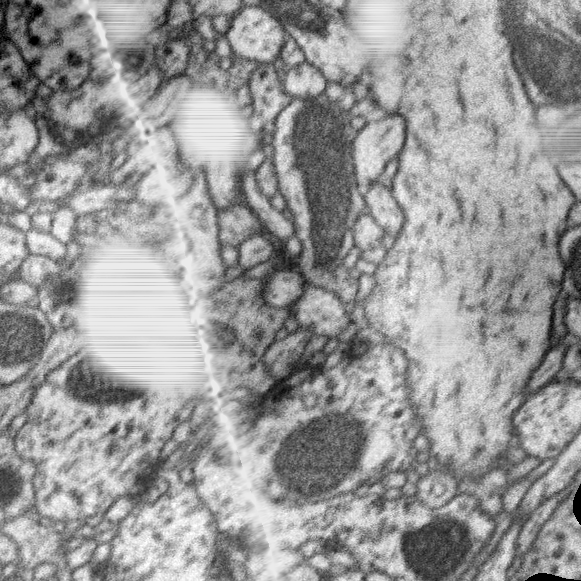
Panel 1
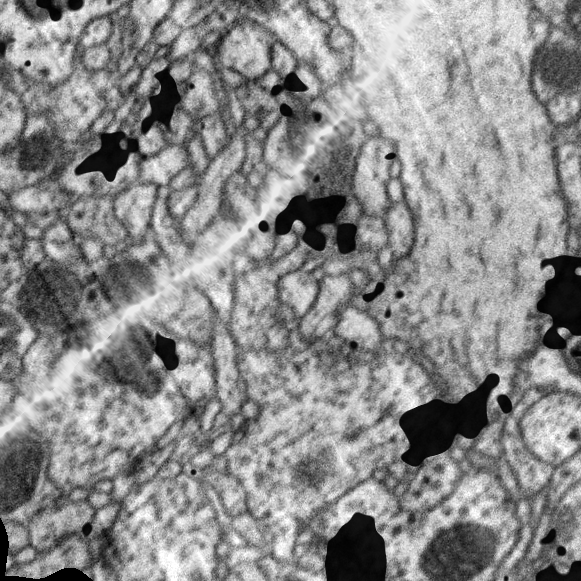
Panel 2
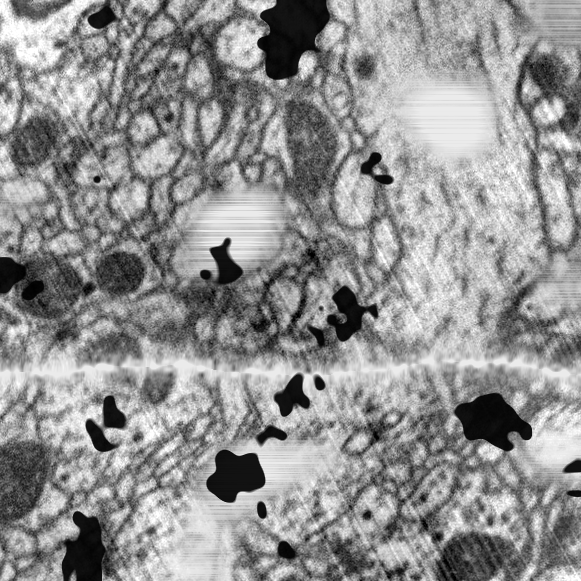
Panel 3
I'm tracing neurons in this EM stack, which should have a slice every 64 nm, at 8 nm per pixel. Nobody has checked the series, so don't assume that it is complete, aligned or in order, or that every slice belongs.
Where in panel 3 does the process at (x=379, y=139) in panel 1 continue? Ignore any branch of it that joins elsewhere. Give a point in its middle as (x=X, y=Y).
(x=353, y=194)

